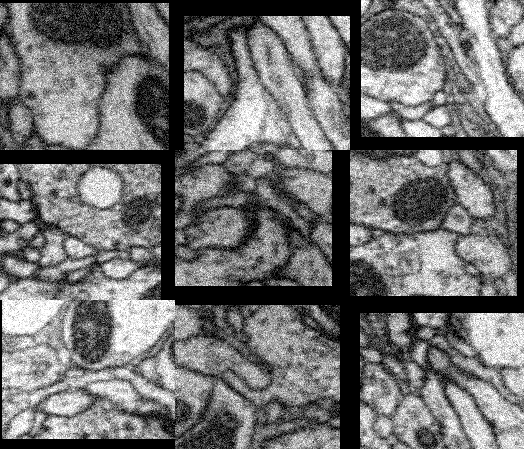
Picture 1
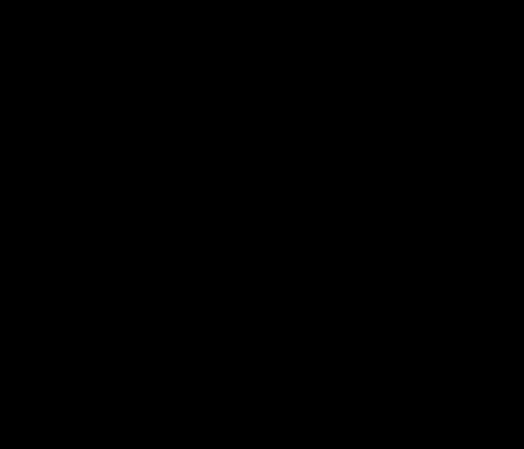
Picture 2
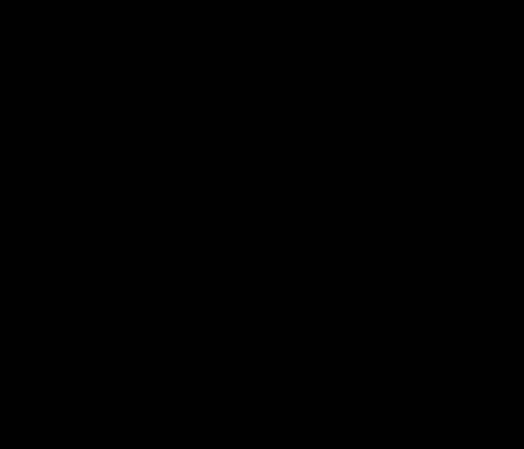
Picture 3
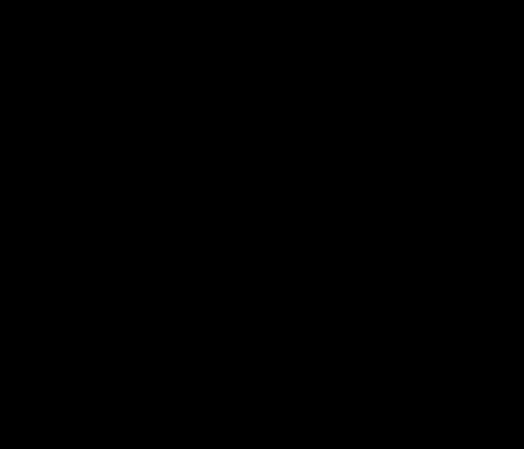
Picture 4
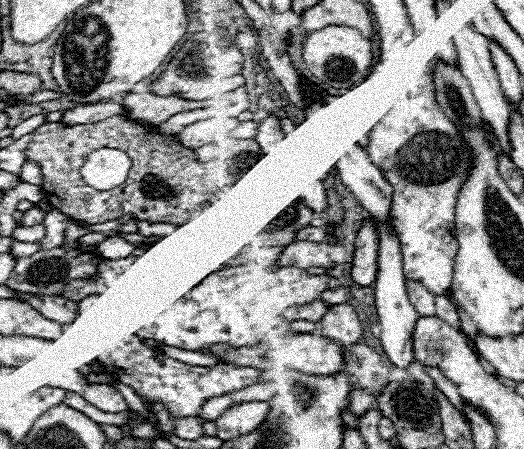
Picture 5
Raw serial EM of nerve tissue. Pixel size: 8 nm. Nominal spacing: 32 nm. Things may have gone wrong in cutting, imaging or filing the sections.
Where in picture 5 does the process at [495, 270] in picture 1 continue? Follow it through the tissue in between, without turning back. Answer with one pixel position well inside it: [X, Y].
[304, 255]

